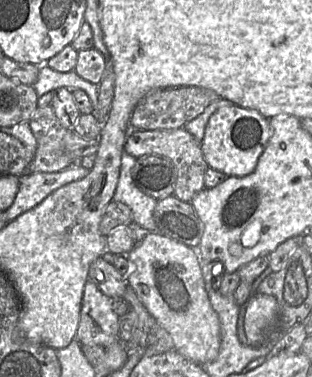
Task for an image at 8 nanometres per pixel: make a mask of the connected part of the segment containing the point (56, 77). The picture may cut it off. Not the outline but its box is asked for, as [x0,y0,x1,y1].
[32,65,98,116]

